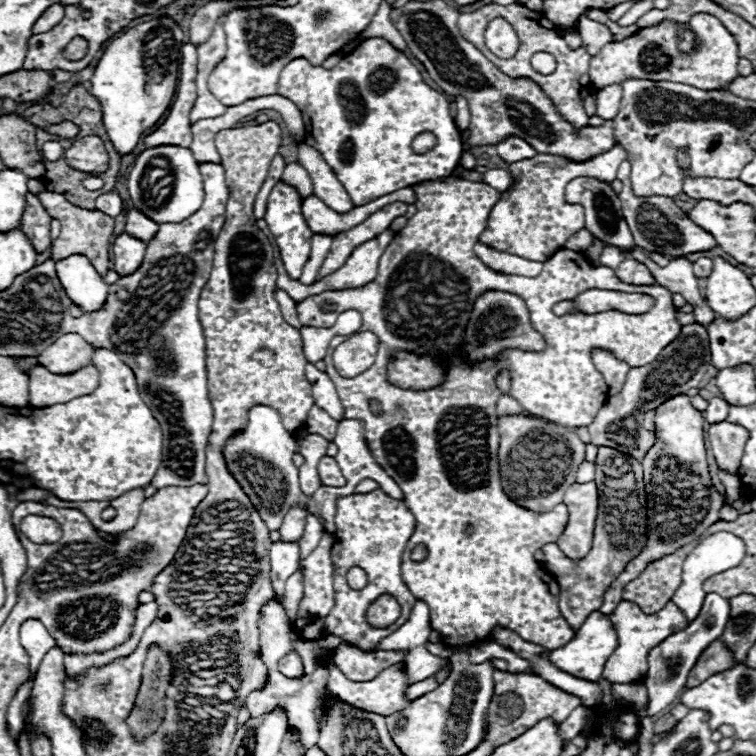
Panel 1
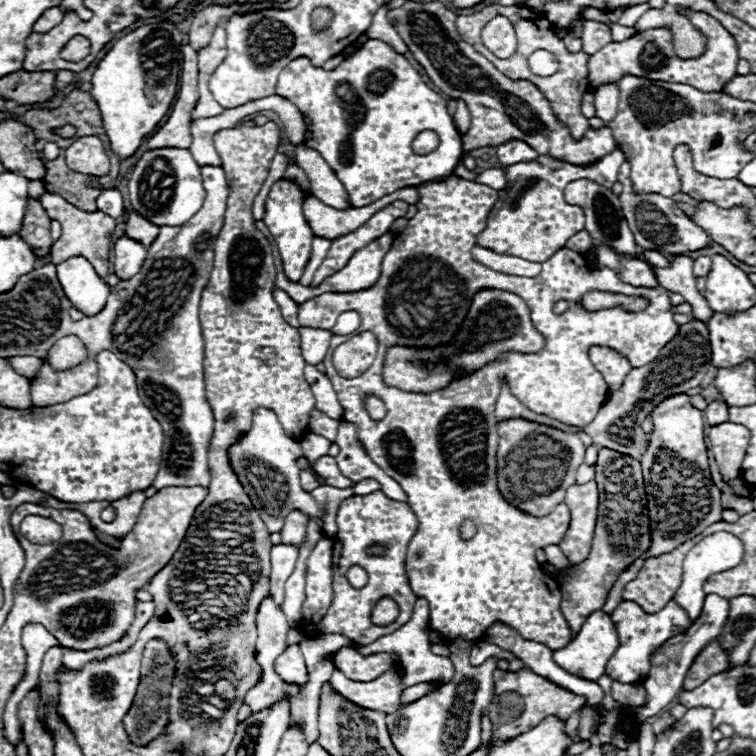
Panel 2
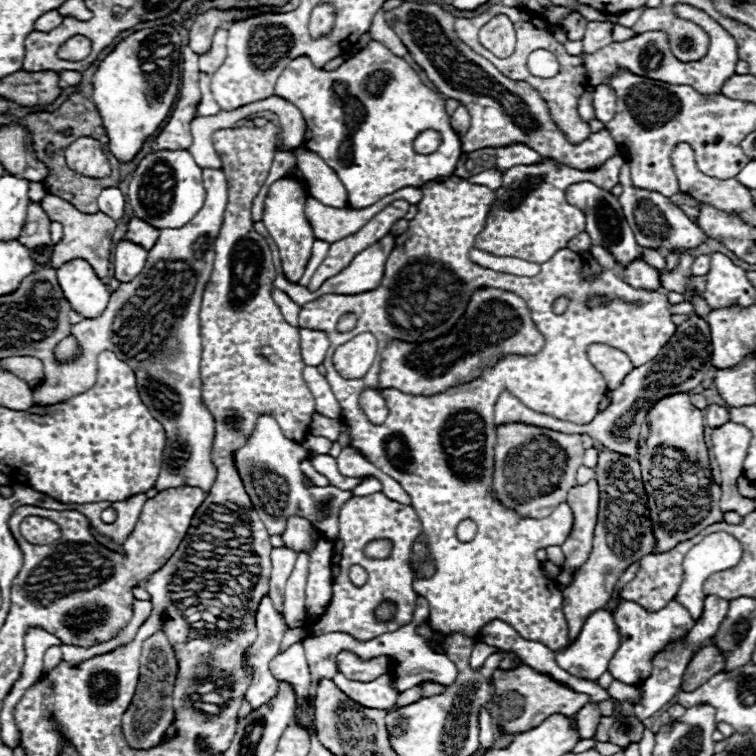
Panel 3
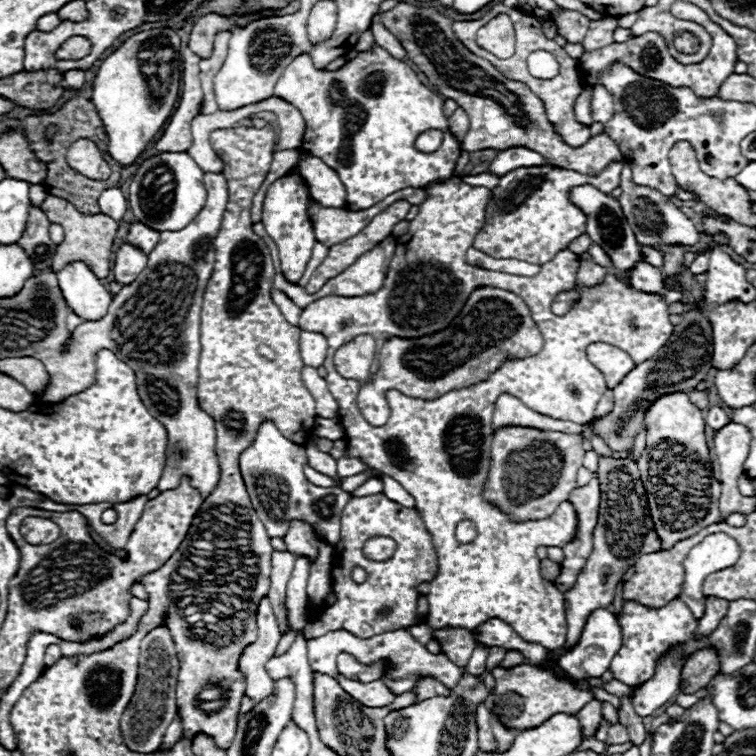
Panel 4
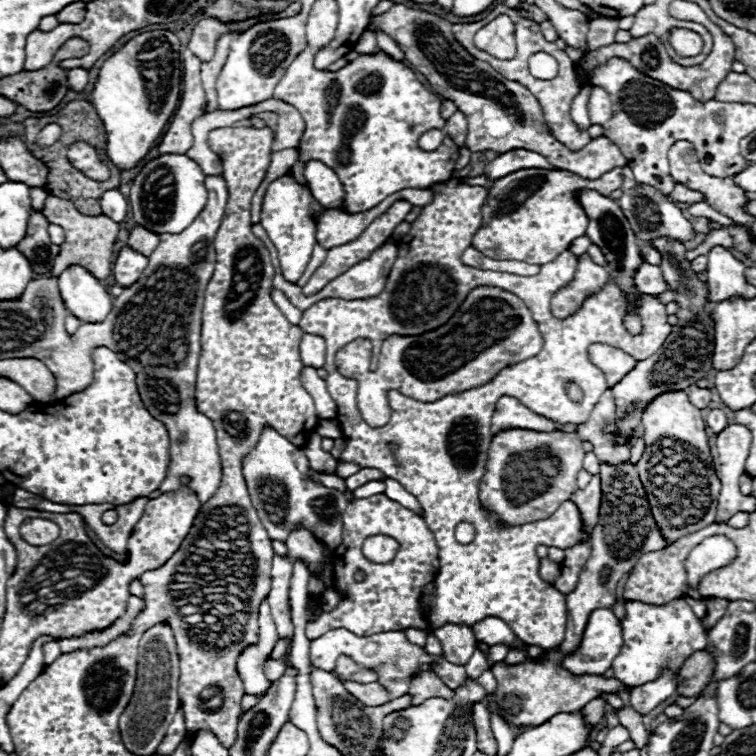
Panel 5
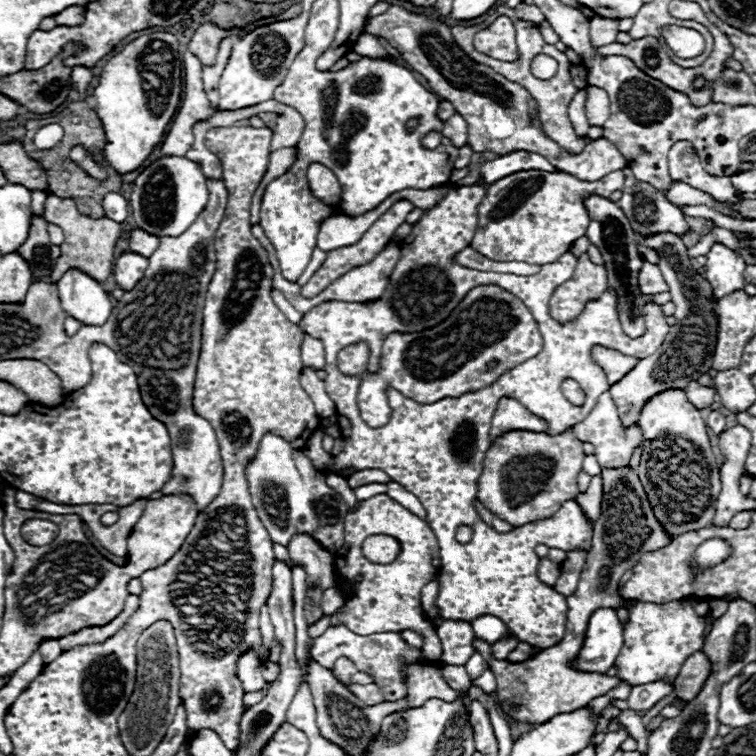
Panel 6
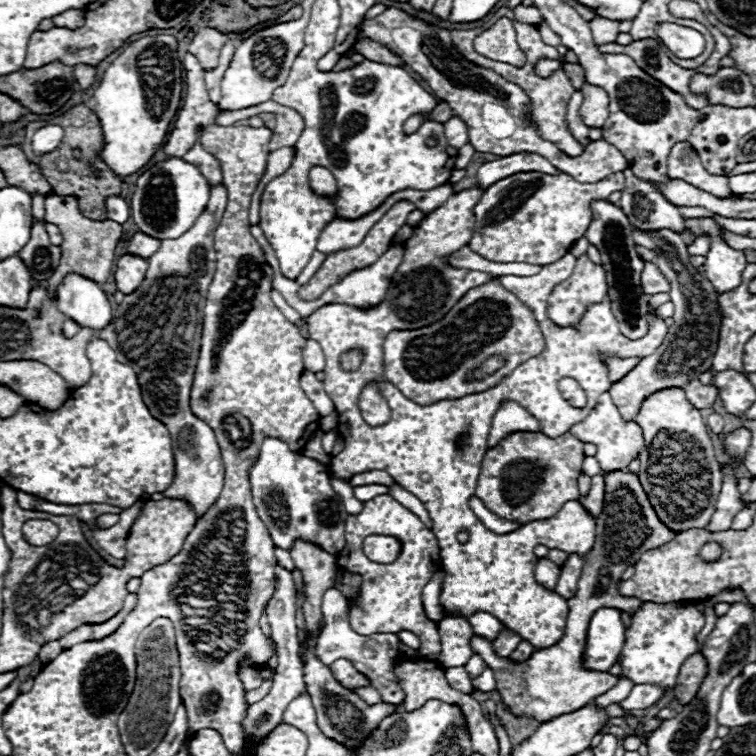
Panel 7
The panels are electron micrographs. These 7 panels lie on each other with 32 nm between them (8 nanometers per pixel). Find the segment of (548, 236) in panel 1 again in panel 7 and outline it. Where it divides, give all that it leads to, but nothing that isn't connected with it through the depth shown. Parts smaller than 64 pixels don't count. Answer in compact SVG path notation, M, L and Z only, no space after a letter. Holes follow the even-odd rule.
M520 172L518 176L508 176L506 180L500 180L498 184L484 190L482 198L474 206L474 232L468 242L468 248L476 254L484 256L492 262L528 262L528 264L552 264L560 260L572 244L584 236L590 222L592 222L592 200L606 200L612 192L624 188L624 174L608 176L606 180L594 182L594 184L582 184L576 182L568 174L558 176L542 176L540 172Z

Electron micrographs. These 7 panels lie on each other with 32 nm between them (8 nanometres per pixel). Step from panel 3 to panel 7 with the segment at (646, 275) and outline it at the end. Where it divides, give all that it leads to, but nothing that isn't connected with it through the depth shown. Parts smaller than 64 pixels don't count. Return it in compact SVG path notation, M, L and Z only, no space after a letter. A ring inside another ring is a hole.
M646 262L642 272L642 288L646 294L670 292L670 282L654 262Z

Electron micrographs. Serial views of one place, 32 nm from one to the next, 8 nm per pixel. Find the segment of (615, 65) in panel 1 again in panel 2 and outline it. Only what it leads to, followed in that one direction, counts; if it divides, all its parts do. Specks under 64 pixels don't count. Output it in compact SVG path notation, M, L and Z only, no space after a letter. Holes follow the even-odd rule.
M682 8L684 14L688 14L690 22L704 32L708 38L706 52L696 60L680 60L672 58L672 38L668 30L650 30L650 32L638 32L632 38L624 42L610 42L606 48L600 48L594 56L588 58L588 80L590 86L598 88L602 84L610 84L618 80L618 76L624 76L630 72L632 76L650 76L650 80L666 80L672 84L690 84L698 88L700 92L720 92L726 84L726 80L736 76L736 64L738 64L738 46L734 36L712 16L706 12L694 12L690 8Z

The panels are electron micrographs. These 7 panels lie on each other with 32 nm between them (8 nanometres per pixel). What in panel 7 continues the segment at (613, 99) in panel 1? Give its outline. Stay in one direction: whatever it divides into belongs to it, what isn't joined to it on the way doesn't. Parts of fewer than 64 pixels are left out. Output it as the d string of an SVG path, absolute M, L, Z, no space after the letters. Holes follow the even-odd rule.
M586 82L586 84L582 84L580 92L584 94L584 102L580 106L580 116L582 116L584 124L590 128L602 128L608 114L610 114L606 90Z

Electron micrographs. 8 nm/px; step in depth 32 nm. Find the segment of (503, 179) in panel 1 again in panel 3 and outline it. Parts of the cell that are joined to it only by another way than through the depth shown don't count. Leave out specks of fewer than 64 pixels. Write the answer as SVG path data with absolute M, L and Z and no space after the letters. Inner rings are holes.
M495 169L485 170L477 175L467 179L468 182L478 185L485 185L493 190L500 188L502 185L503 174Z

